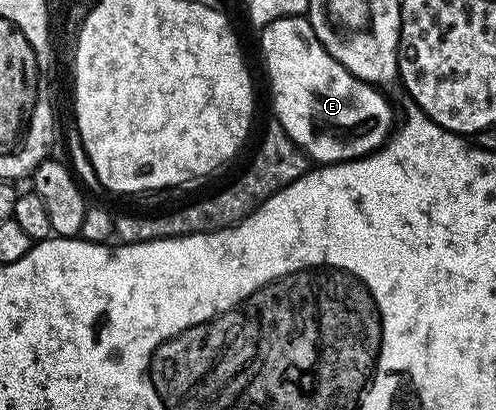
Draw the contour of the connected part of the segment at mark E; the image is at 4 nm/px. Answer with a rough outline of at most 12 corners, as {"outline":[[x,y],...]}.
{"outline":[[305,16],[260,32],[276,123],[310,161],[389,139],[384,91]]}

